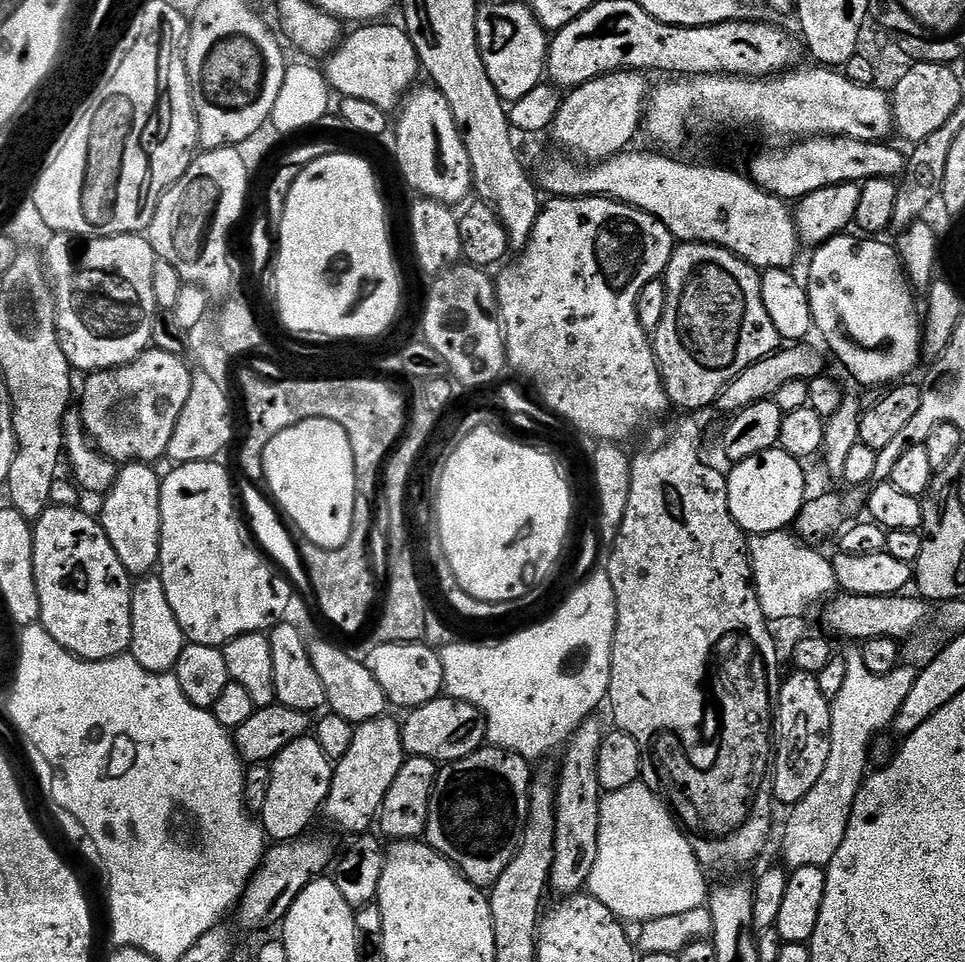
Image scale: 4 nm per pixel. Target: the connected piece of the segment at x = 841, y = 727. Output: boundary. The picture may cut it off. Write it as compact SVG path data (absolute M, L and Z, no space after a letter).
M860 654L854 656L854 658L851 657L848 660L848 665L846 666L846 682L842 685L842 690L838 690L838 694L830 701L832 706L832 717L830 718L830 758L826 758L826 766L822 770L822 778L818 778L818 782L814 782L814 790L810 790L810 794L806 794L799 802L791 805L789 812L792 813L789 814L788 821L784 824L784 837L780 840L780 852L784 855L785 862L783 861L783 863L789 869L801 868L802 866L818 866L819 868L827 869L828 863L834 858L834 854L838 854L838 846L842 846L842 838L846 838L846 826L850 822L854 798L858 798L860 789L865 787L866 784L864 771L868 768L868 747L872 744L872 735L875 732L882 731L883 728L885 730L891 729L892 724L896 721L898 710L902 710L902 702L906 702L906 694L910 694L910 686L914 686L914 682L916 681L917 669L915 667L901 666L896 671L890 673L889 676L879 676L878 674L872 673L866 667L866 662Z

